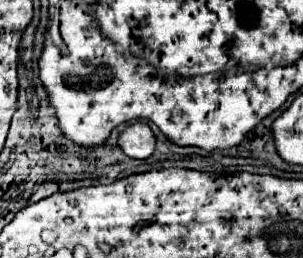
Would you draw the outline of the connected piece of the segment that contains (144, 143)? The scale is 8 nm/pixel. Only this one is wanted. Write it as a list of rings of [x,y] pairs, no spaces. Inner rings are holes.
[[[133,123],[119,135],[119,147],[127,157],[147,159],[155,149],[155,135],[145,123]]]

